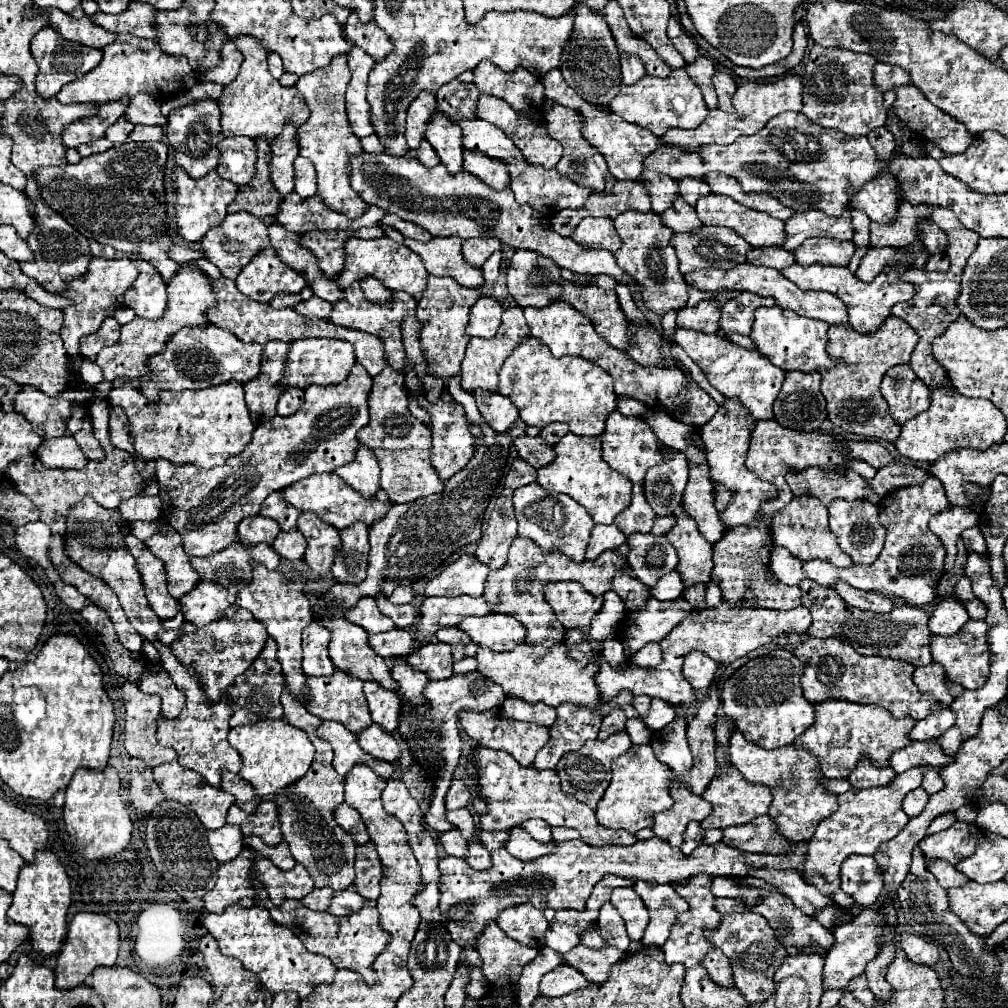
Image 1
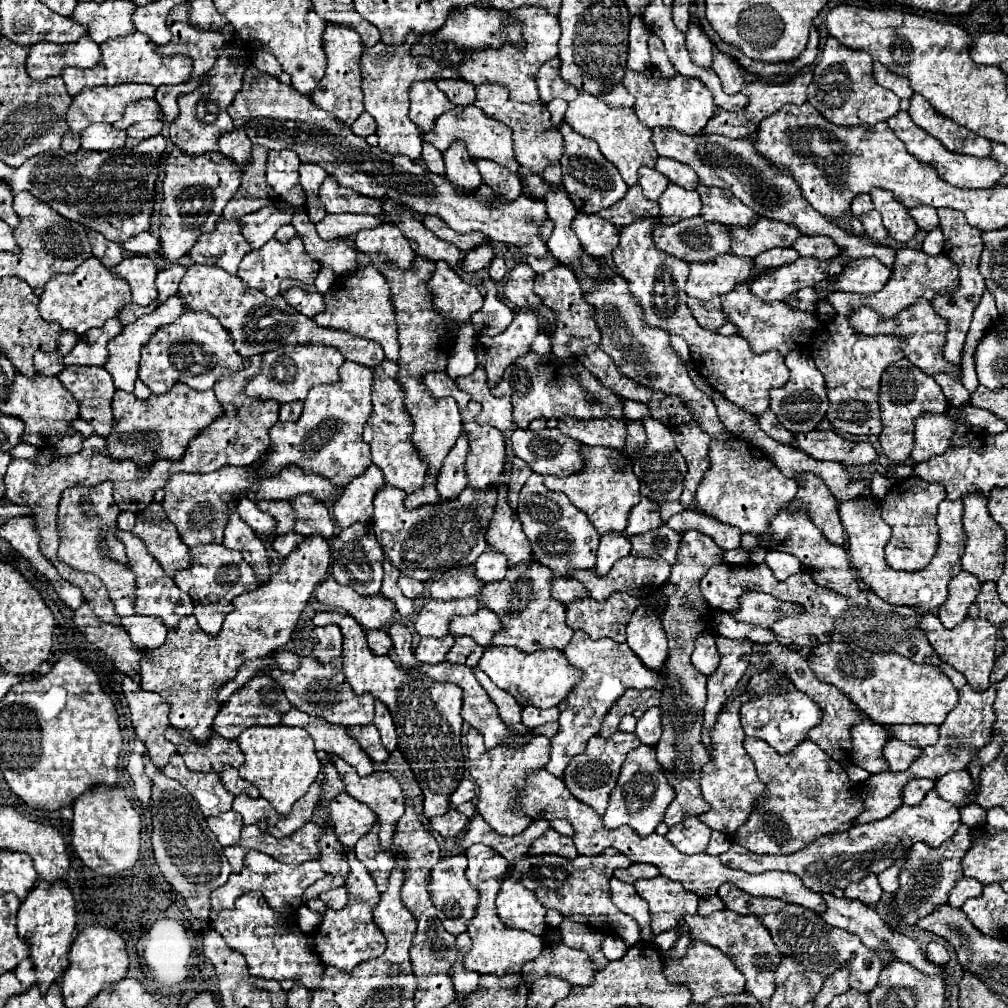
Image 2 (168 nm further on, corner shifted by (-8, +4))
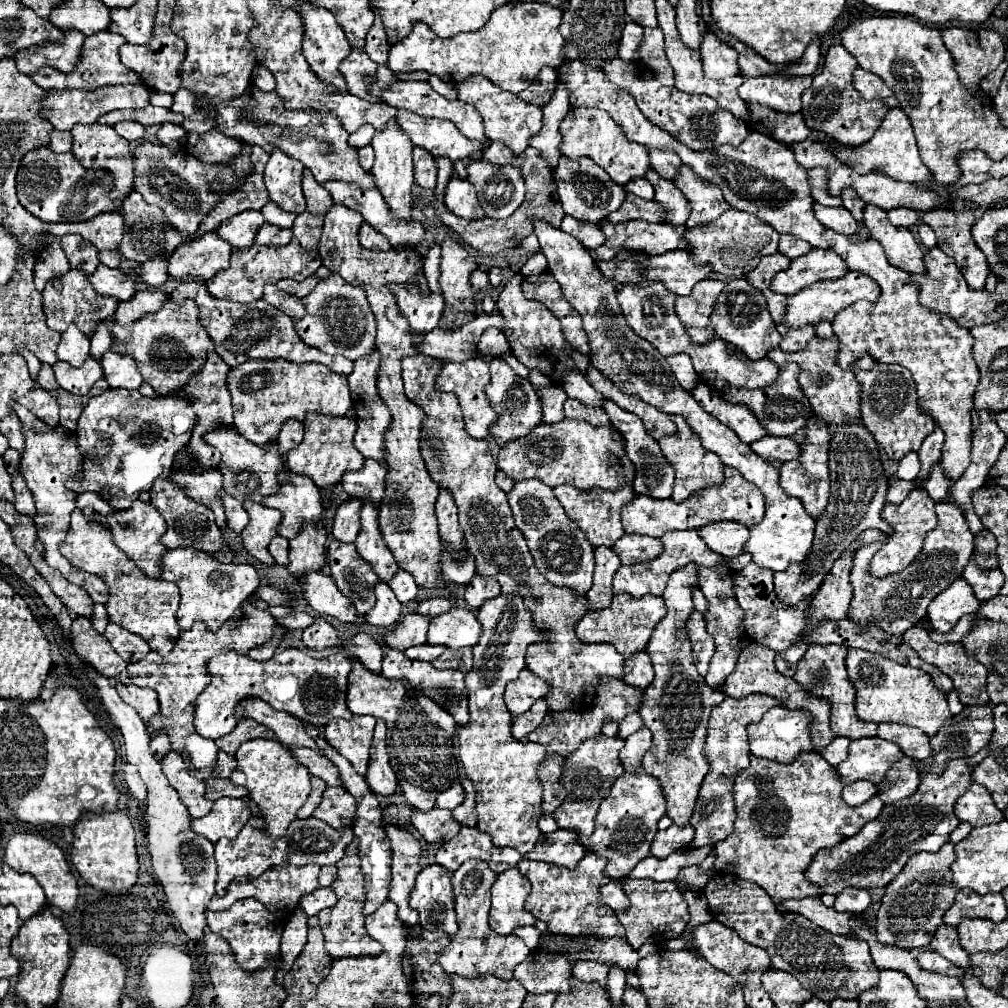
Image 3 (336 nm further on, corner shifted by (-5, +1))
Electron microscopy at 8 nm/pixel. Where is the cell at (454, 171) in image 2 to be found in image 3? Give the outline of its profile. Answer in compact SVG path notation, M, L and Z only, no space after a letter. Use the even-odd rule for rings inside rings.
M453 177L449 181L447 191L445 191L445 207L453 215L467 221L477 221L485 217L485 211L477 201L477 193L473 191L473 185L467 179Z

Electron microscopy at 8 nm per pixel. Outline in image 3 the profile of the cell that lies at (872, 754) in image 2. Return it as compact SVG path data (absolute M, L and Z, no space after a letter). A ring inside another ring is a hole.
M809 645L807 653L797 663L797 673L795 673L793 679L809 695L827 699L831 703L831 731L835 735L841 735L841 737L847 737L847 739L875 737L877 735L877 725L861 721L855 713L855 687L853 687L853 683L847 675L847 667L845 667L847 651L849 649L841 647L841 645Z

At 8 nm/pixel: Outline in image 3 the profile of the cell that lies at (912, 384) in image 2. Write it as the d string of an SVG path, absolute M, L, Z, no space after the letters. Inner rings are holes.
M877 363L873 369L851 369L861 383L861 419L863 425L873 433L875 441L887 451L887 455L895 461L903 459L911 451L919 451L923 439L933 433L935 423L927 419L917 407L917 393L913 377L907 369L899 365L881 365Z

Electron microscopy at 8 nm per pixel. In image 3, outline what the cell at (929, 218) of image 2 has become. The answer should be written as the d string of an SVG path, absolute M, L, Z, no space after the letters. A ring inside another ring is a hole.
M897 207L897 209L889 209L887 211L887 219L895 225L895 227L913 227L919 219L919 215L911 209L905 209L905 207Z

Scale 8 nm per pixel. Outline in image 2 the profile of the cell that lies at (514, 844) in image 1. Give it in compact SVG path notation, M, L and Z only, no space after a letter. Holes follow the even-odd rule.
M552 828L548 832L544 832L544 836L540 836L540 840L534 840L530 844L528 854L560 854L560 856L566 856L566 858L578 856L572 838L566 838Z

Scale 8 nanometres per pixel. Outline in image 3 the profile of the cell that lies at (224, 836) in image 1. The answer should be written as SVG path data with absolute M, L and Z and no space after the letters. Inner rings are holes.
M219 799L213 803L211 813L191 821L191 829L211 843L217 843L221 837L233 839L251 815L253 813L243 799Z

